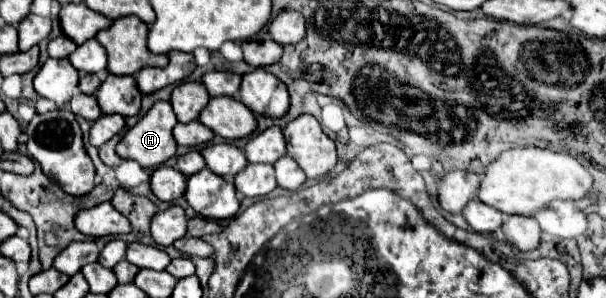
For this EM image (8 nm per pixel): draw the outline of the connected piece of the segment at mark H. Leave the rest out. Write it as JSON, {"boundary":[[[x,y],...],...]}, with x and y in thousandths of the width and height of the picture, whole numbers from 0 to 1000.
{"boundary":[[[256,342],[249,356],[249,369],[219,430],[213,430],[206,443],[206,456],[193,483],[190,510],[200,530],[213,530],[213,537],[229,544],[236,564],[259,564],[269,544],[276,544],[282,523],[289,523],[292,477],[289,477],[289,463],[282,450],[282,436],[285,436],[289,416],[292,416],[292,389],[285,383],[282,349],[279,342]]]}

